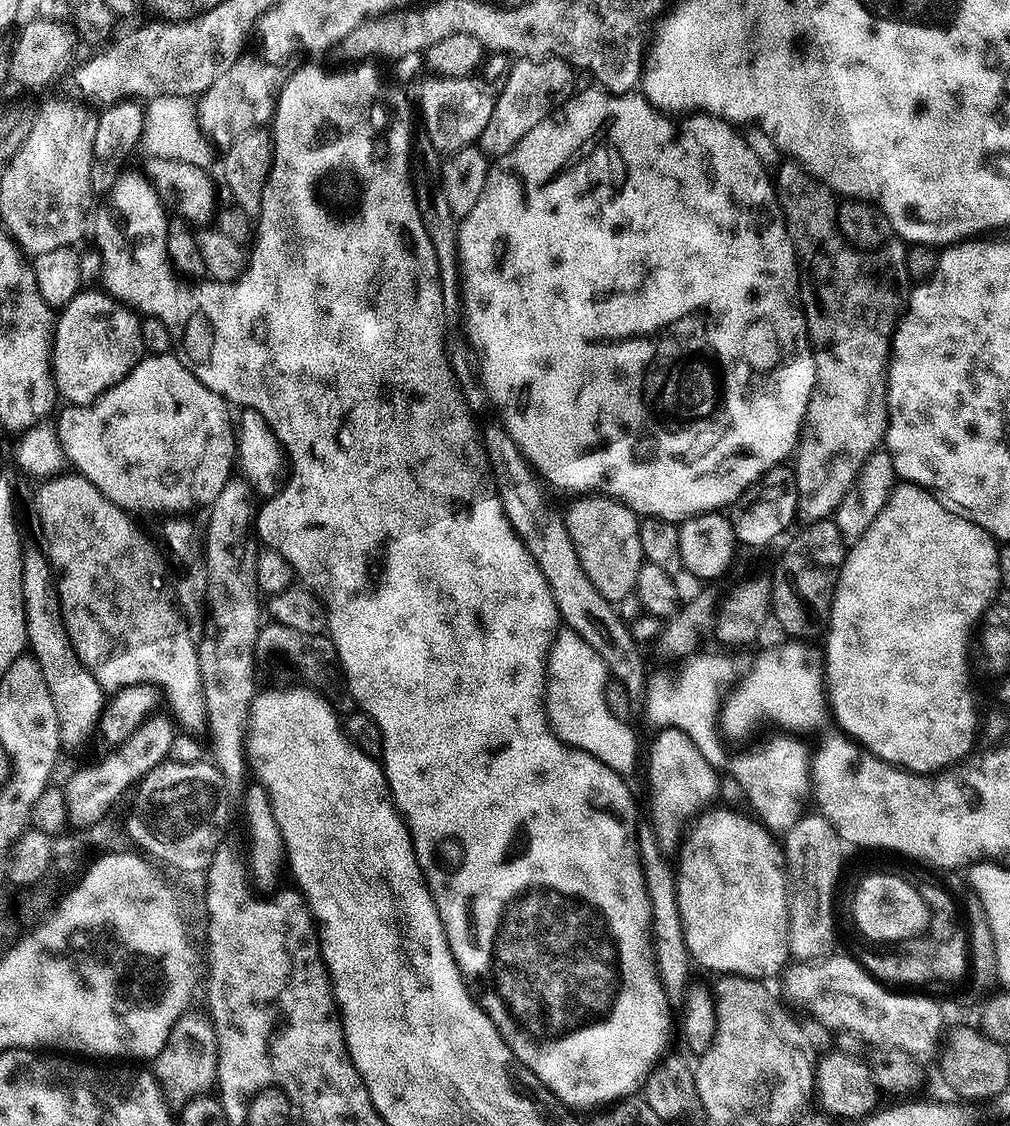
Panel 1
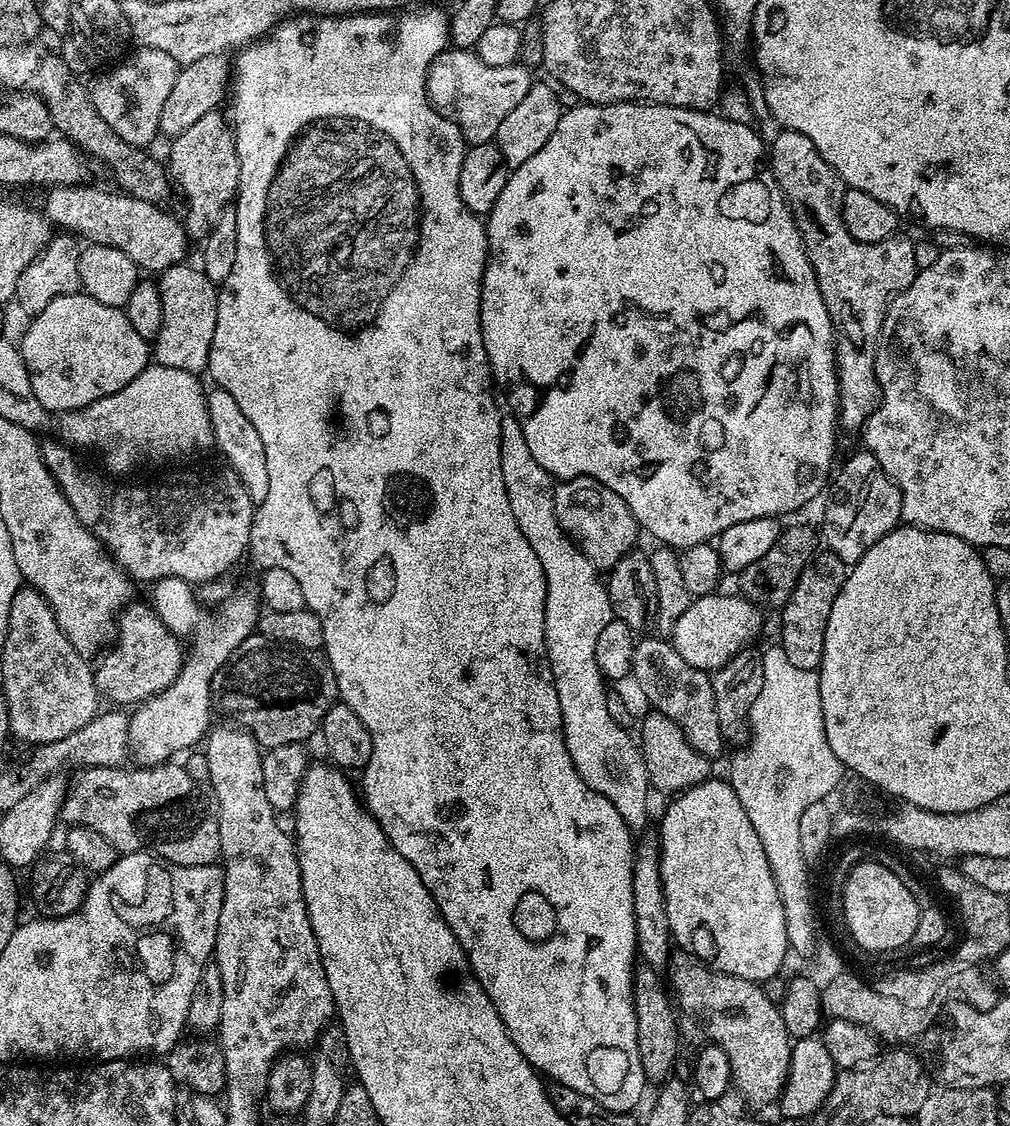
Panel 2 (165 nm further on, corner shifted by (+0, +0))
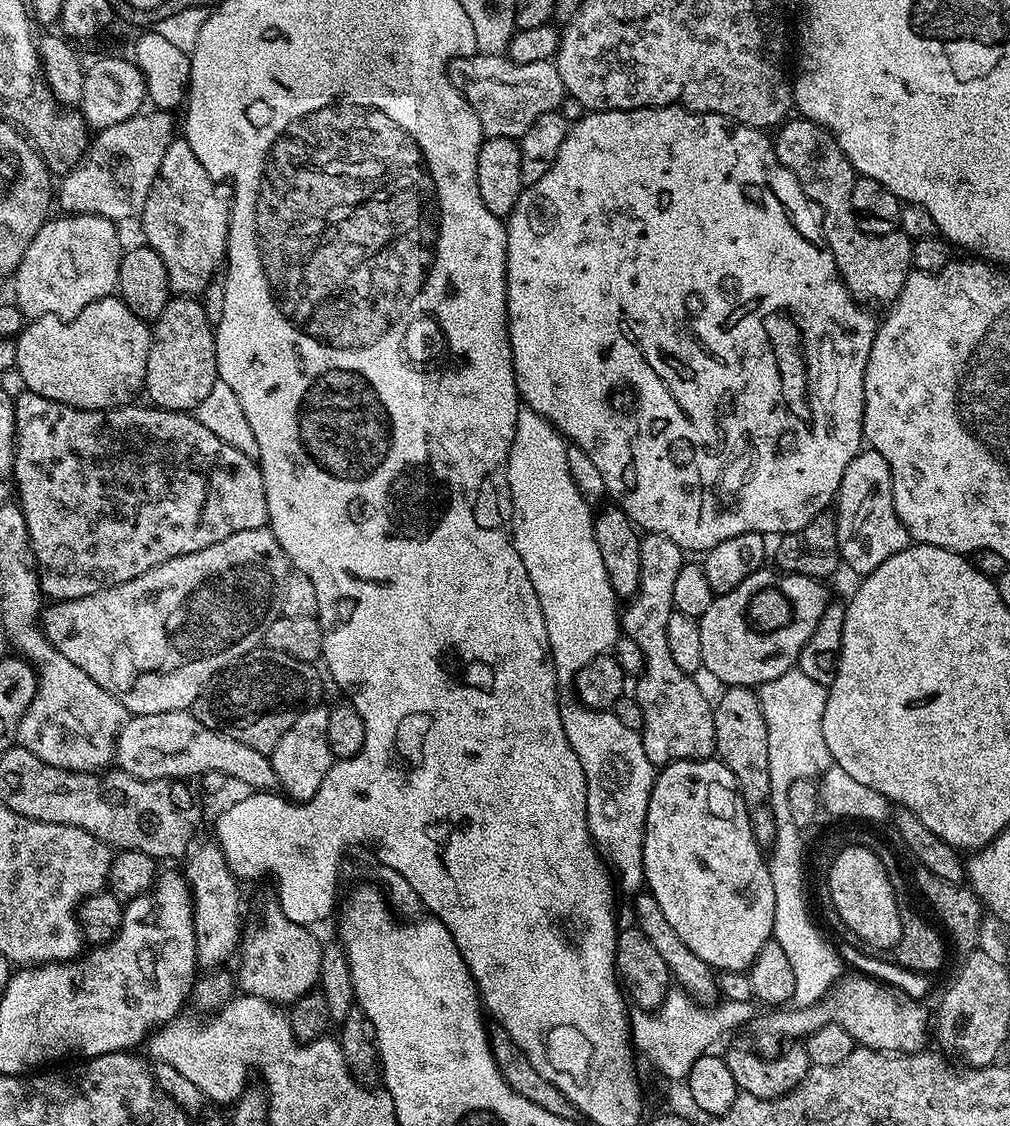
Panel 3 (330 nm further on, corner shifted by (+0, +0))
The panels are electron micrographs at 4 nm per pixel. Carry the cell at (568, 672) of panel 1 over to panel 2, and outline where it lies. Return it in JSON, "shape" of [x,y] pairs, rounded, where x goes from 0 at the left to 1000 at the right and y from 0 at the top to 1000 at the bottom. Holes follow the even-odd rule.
{"shape":[[[500,369],[495,374],[495,402],[497,425],[501,428],[501,439],[505,442],[505,453],[509,453],[513,471],[517,471],[517,474],[521,474],[521,481],[529,485],[529,492],[533,492],[533,499],[537,499],[537,506],[541,510],[539,569],[543,587],[547,592],[547,608],[552,613],[552,627],[556,627],[560,666],[580,698],[596,705],[596,709],[604,709],[604,712],[608,712],[608,719],[616,723],[620,734],[633,737],[642,728],[642,703],[644,704],[638,670],[634,667],[627,651],[625,654],[621,650],[623,647],[613,643],[608,634],[604,634],[604,627],[600,627],[600,620],[604,615],[603,612],[598,612],[600,603],[592,593],[592,588],[589,587],[592,565],[596,558],[608,550],[601,518],[584,496],[553,466],[548,451],[549,425],[541,417],[537,417],[537,414],[533,414],[533,410],[529,409],[529,403],[525,403],[525,396],[517,385],[517,378],[510,369]]]}

